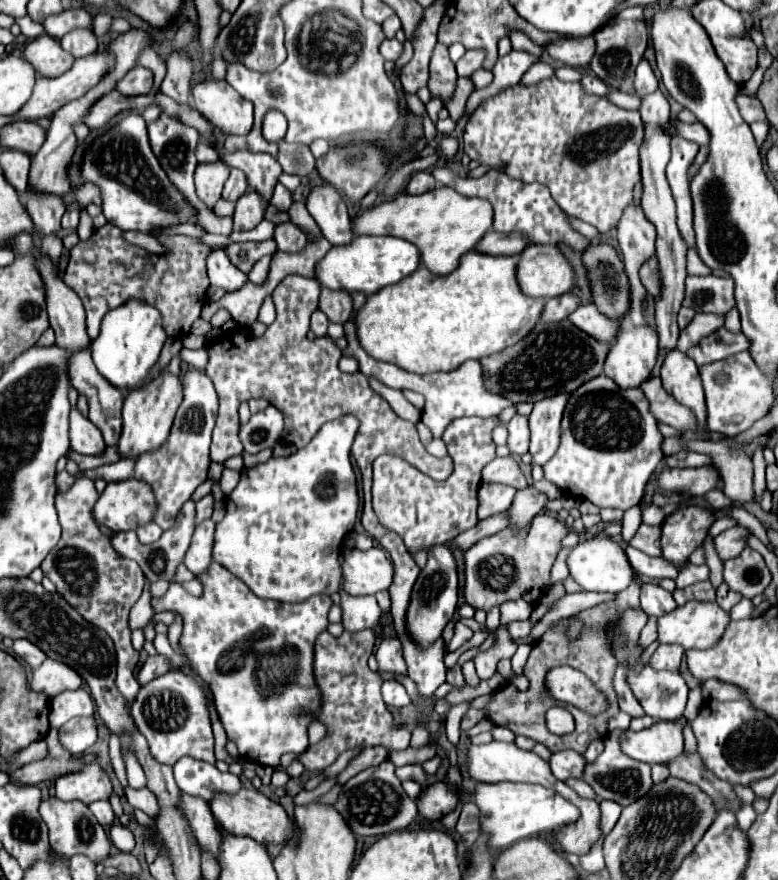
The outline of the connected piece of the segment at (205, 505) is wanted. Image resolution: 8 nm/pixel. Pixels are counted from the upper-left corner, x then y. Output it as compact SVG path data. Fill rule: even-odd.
M210 493L210 495L202 497L202 499L196 503L196 521L202 523L204 519L212 517L212 511L214 511L214 497L212 497L212 493Z

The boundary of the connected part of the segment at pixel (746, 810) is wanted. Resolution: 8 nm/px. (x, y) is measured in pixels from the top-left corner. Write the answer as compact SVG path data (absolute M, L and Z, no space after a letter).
M742 805L742 811L736 815L736 819L738 819L740 831L748 831L750 825L754 823L754 819L756 819L756 813L754 813L754 809L750 805Z

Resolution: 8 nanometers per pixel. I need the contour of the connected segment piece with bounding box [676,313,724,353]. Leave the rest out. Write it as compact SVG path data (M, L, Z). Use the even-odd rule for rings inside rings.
M698 313L692 323L680 331L678 337L678 351L686 353L690 349L690 345L698 345L698 341L706 335L710 335L712 331L720 329L724 325L724 317L722 315L712 315L712 313Z

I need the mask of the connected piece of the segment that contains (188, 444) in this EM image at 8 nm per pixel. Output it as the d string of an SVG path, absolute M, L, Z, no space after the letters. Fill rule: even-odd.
M196 369L186 371L182 375L182 381L184 381L184 401L176 413L166 443L162 443L158 451L150 451L150 455L140 455L136 459L136 473L134 473L136 479L146 481L152 487L158 501L158 511L154 515L154 521L164 531L174 525L180 507L190 499L196 487L208 477L208 467L210 467L208 447L210 447L210 435L218 413L218 395L214 391L214 383L210 383L204 371L196 371Z

